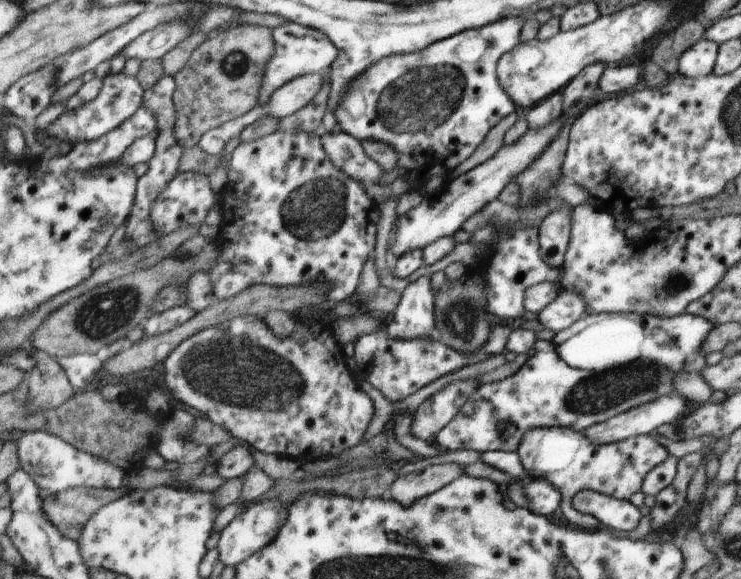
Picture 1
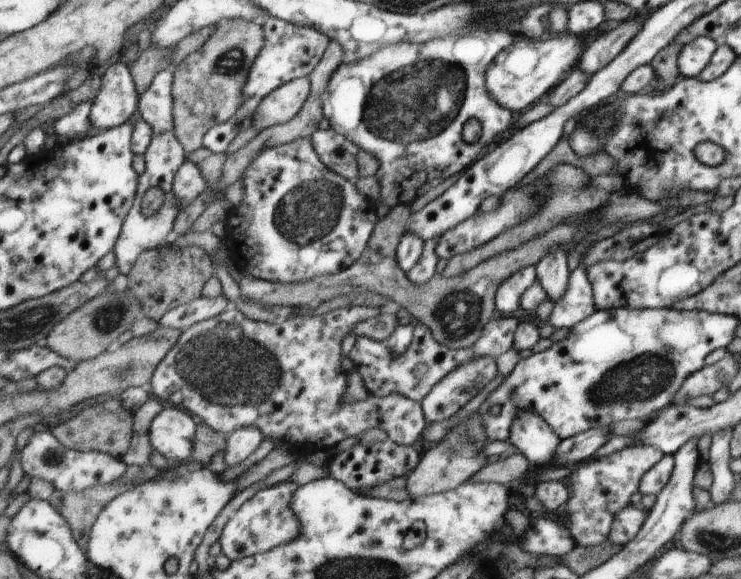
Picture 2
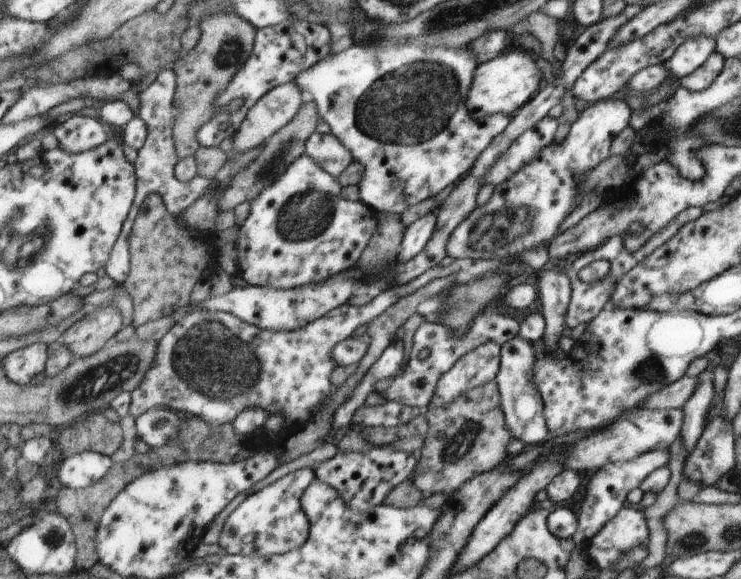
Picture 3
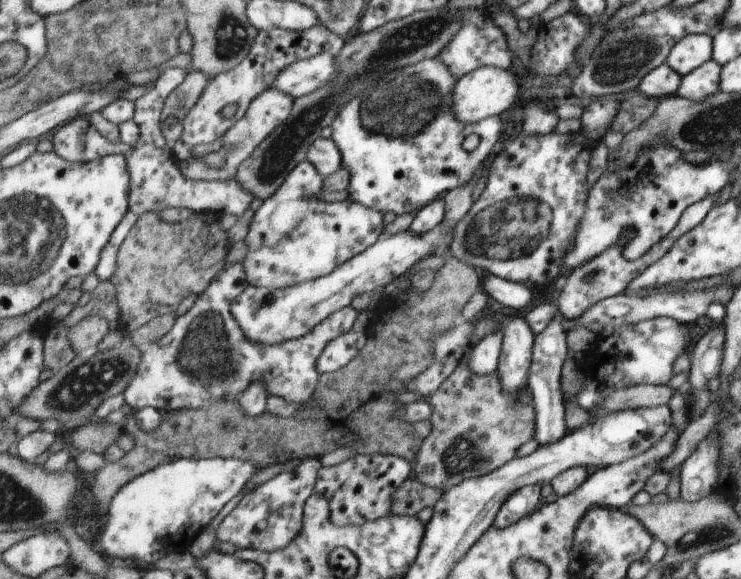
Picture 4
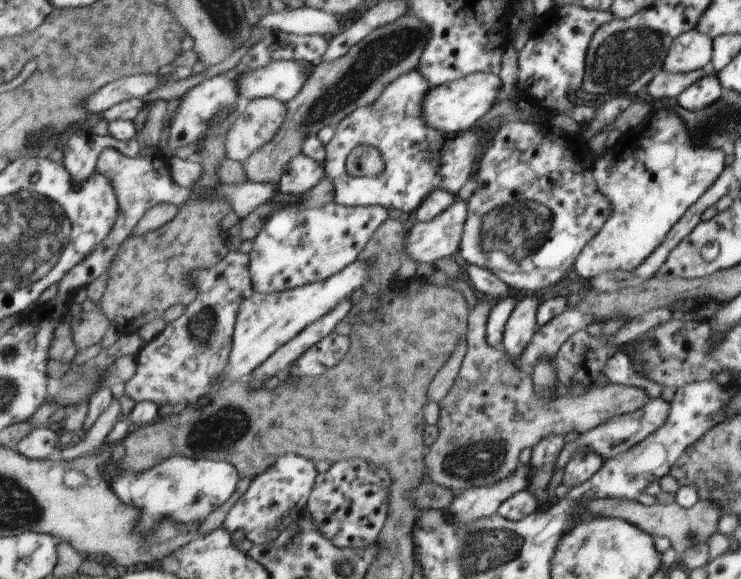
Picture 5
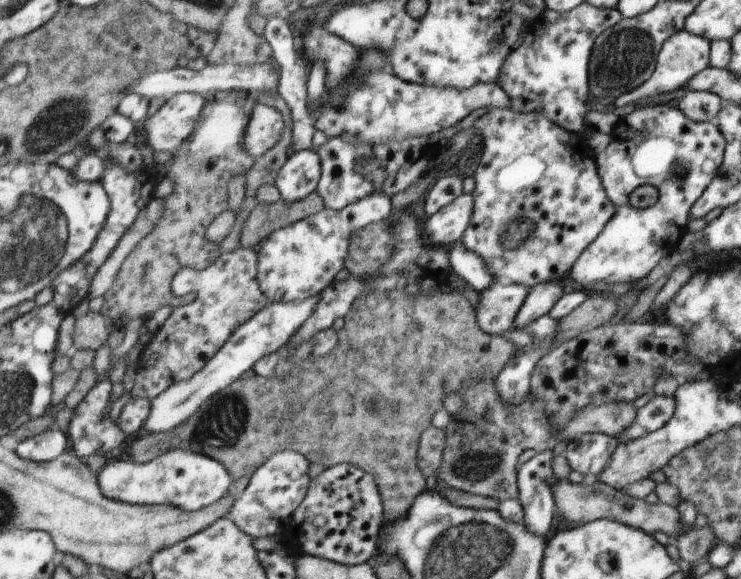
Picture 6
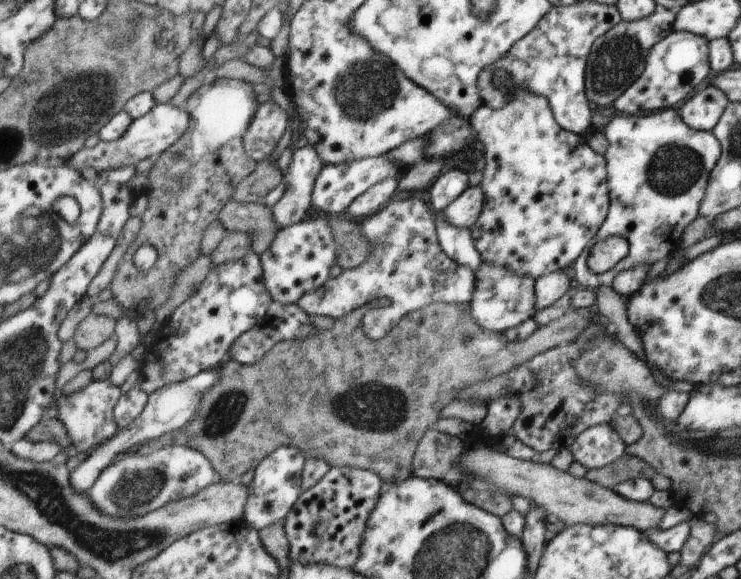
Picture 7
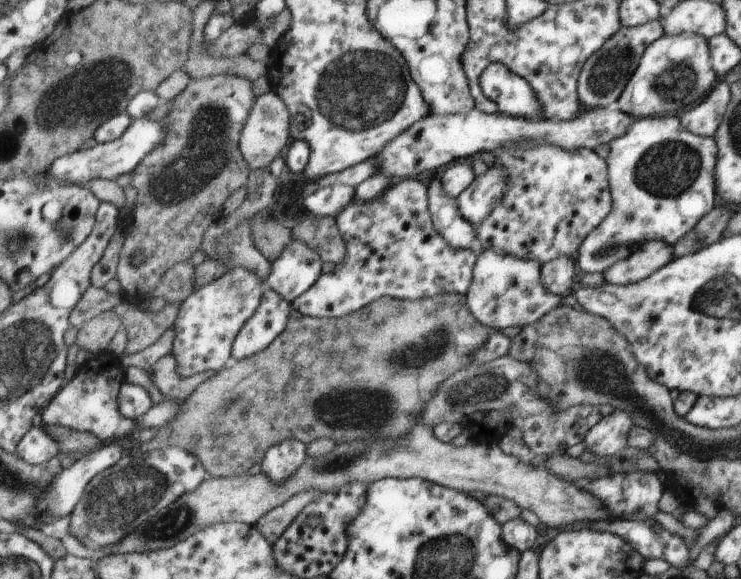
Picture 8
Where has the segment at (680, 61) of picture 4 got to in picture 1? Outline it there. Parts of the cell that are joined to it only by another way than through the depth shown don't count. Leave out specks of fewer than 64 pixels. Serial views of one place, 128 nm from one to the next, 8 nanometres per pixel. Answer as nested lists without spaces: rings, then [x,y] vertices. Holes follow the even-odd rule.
[[[700,39],[682,55],[682,74],[692,79],[709,75],[716,66],[718,50],[720,46],[714,40]]]

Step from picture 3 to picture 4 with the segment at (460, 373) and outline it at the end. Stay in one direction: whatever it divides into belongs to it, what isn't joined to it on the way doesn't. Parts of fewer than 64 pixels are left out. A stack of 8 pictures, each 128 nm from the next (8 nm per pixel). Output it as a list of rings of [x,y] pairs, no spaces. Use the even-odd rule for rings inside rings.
[[[500,332],[484,336],[470,352],[470,360],[468,360],[470,372],[486,376],[497,370],[502,343],[503,334]]]

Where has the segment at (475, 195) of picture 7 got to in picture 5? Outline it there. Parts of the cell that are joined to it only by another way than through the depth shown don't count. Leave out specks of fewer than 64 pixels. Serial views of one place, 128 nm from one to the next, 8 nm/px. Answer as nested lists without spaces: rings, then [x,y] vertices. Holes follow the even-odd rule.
[[[456,197],[442,214],[420,221],[409,230],[404,249],[412,262],[431,262],[456,256],[467,217],[467,202]]]

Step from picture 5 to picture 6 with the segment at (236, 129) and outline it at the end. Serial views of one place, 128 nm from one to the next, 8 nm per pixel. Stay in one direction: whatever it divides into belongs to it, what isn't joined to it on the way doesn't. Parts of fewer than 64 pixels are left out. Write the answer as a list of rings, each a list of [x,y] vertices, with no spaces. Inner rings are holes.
[[[259,104],[254,111],[250,126],[246,127],[246,148],[258,158],[270,152],[277,144],[284,130],[284,117],[278,108],[270,104]]]

